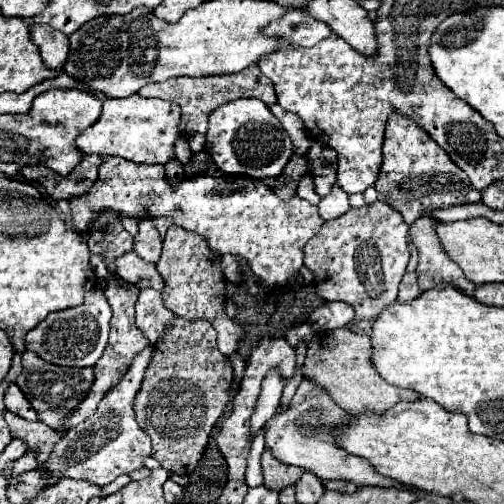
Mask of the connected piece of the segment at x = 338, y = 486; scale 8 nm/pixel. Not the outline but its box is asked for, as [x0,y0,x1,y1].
[323,481,357,493]

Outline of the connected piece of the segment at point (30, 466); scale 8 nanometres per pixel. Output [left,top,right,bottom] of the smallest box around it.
[13,449,39,475]

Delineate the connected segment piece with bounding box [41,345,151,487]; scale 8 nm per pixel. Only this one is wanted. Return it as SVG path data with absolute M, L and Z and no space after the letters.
M147 345L145 349L137 353L131 367L123 375L123 379L105 393L93 417L69 429L61 437L61 441L55 443L51 455L41 465L41 469L45 471L47 485L55 485L61 479L81 479L81 481L89 481L93 485L103 487L111 483L115 477L143 467L143 459L151 455L151 441L147 433L135 421L133 399L135 399L135 393L139 391L143 373L149 363L151 363L151 347Z

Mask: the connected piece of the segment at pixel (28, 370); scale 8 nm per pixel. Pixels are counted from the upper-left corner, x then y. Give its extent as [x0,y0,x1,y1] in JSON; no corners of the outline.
[15,351,95,429]

